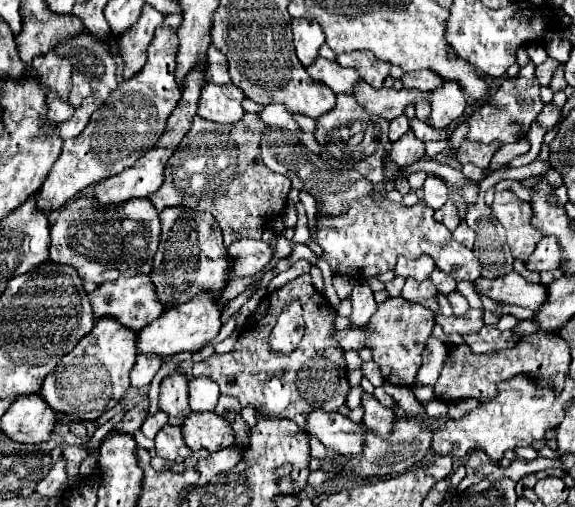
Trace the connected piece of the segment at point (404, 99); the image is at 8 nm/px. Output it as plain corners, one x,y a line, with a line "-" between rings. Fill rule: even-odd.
360,83
360,87
356,87
354,95
368,113
392,121
404,113
404,107
408,107
410,103
416,103
416,99
430,101
432,91
418,91
418,89
396,91
396,89
388,89
388,87
374,89
368,83

